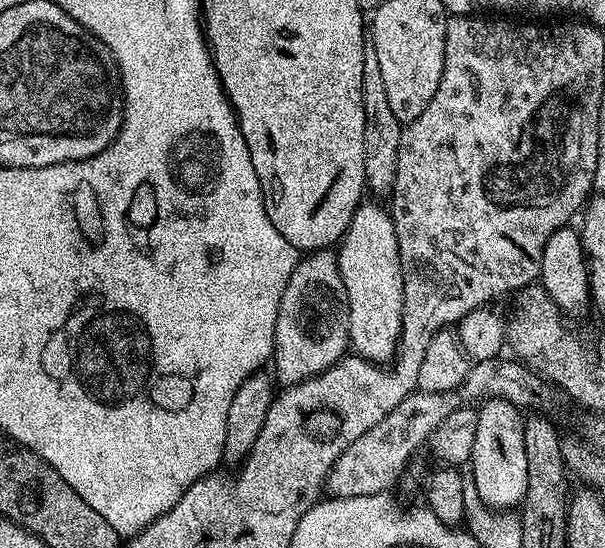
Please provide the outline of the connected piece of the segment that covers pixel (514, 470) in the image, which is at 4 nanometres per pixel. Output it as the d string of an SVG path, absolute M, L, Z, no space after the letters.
M485 398L479 404L478 434L474 437L474 449L470 460L470 482L478 489L481 500L493 510L506 507L519 508L528 489L526 481L526 445L522 445L524 419L521 408L503 398Z

